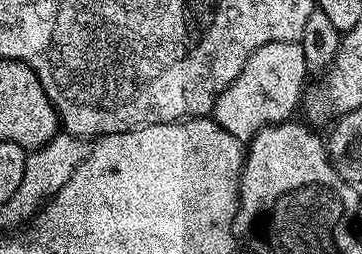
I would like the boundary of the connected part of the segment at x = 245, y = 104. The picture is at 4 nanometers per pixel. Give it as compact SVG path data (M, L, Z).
M301 42L269 43L260 45L252 57L240 69L240 77L220 93L212 112L214 122L219 123L232 137L249 141L260 129L273 123L285 123L294 110L299 110L308 86L308 72Z

